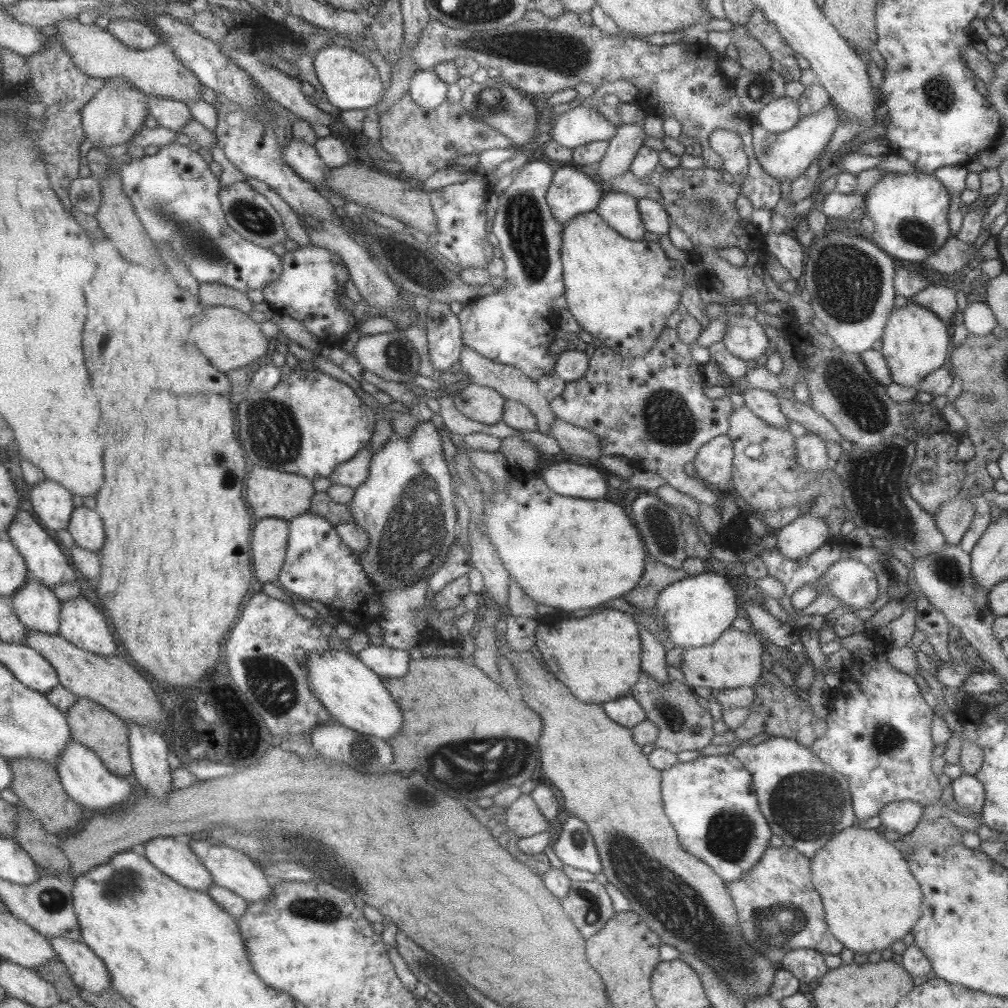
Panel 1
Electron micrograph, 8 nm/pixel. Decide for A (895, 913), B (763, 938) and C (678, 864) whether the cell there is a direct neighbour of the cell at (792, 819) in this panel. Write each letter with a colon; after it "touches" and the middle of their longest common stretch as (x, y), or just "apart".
A: touches (829, 838)
B: touches (797, 850)
C: apart

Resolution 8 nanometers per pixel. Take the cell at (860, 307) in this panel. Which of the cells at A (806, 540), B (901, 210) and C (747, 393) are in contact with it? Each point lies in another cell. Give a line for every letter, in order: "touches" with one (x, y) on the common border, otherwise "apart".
A: apart
B: touches (884, 251)
C: apart

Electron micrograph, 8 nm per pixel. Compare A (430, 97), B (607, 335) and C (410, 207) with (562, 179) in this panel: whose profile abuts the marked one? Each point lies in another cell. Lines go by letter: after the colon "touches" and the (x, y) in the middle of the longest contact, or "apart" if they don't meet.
A: apart
B: touches (578, 214)
C: apart

